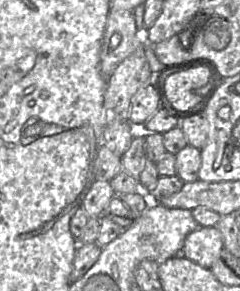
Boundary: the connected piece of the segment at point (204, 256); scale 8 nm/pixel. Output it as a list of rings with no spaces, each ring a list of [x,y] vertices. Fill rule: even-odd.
[[[200,227],[189,233],[181,250],[187,259],[210,269],[224,248],[223,237],[215,227]]]

